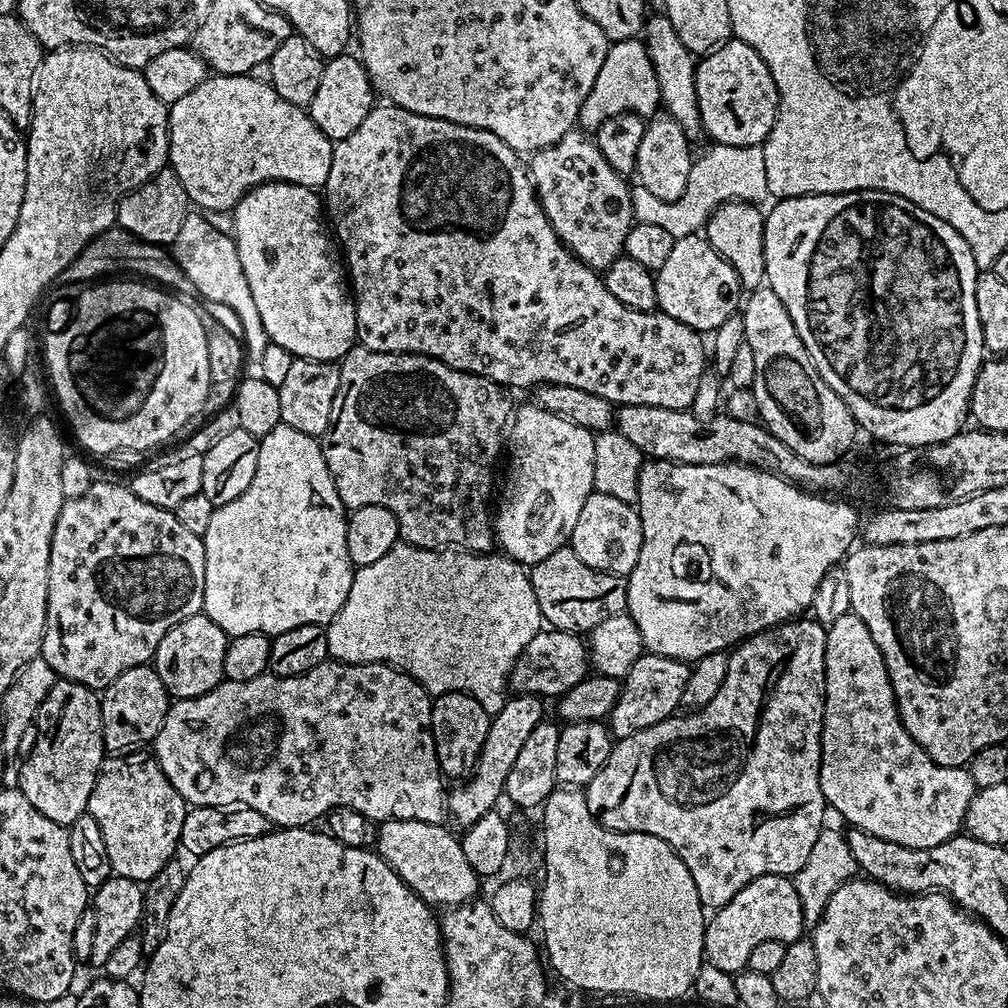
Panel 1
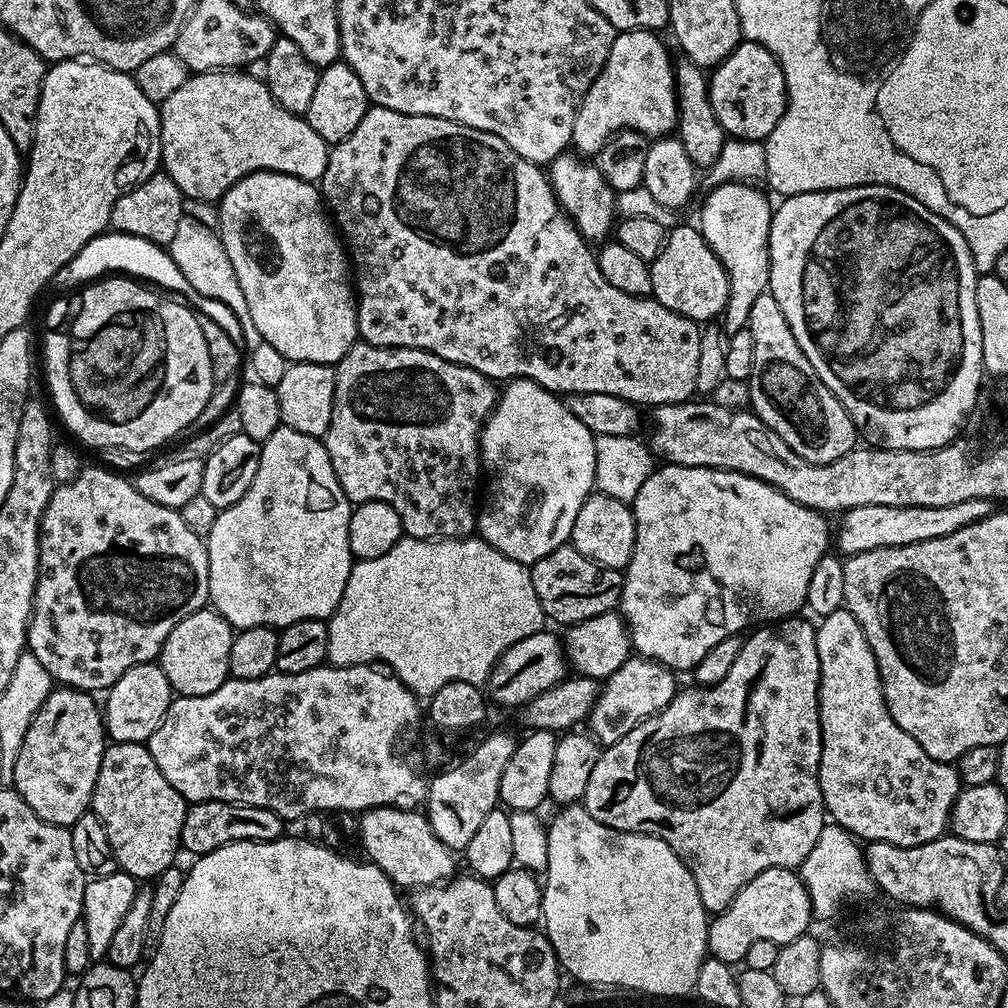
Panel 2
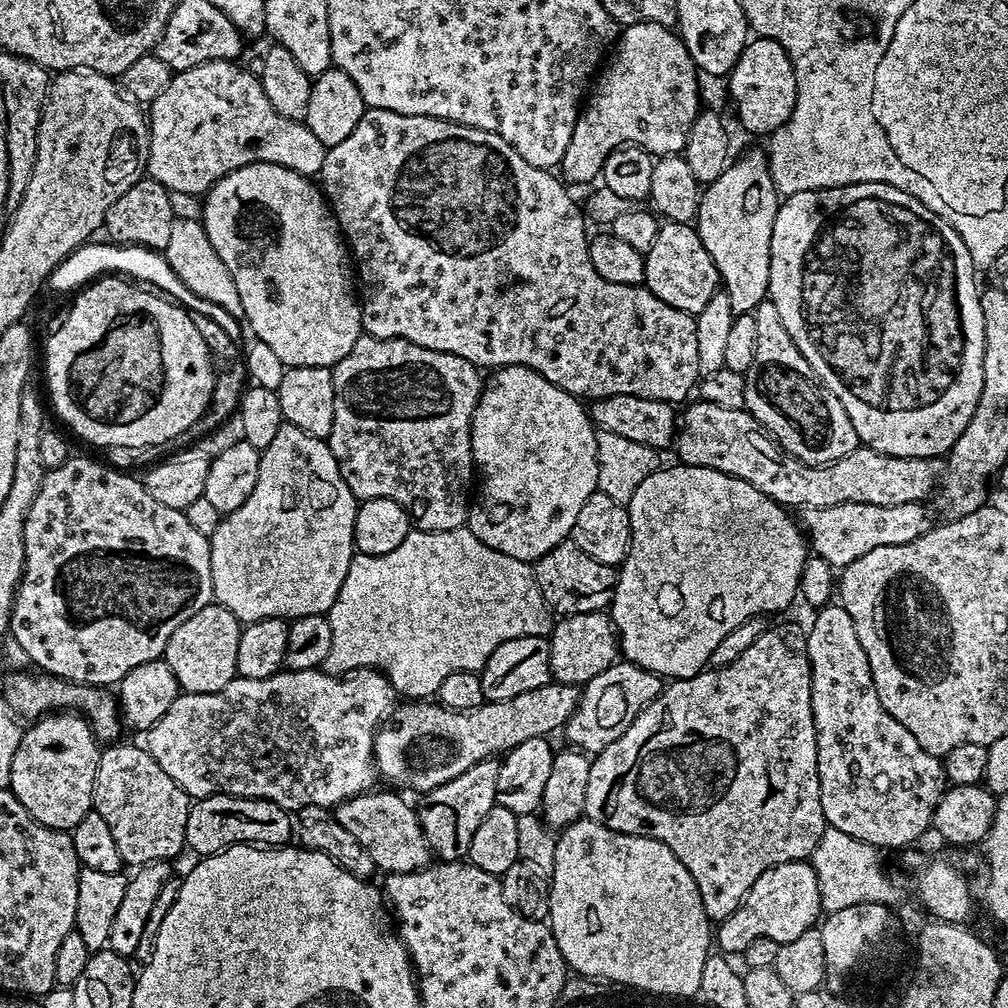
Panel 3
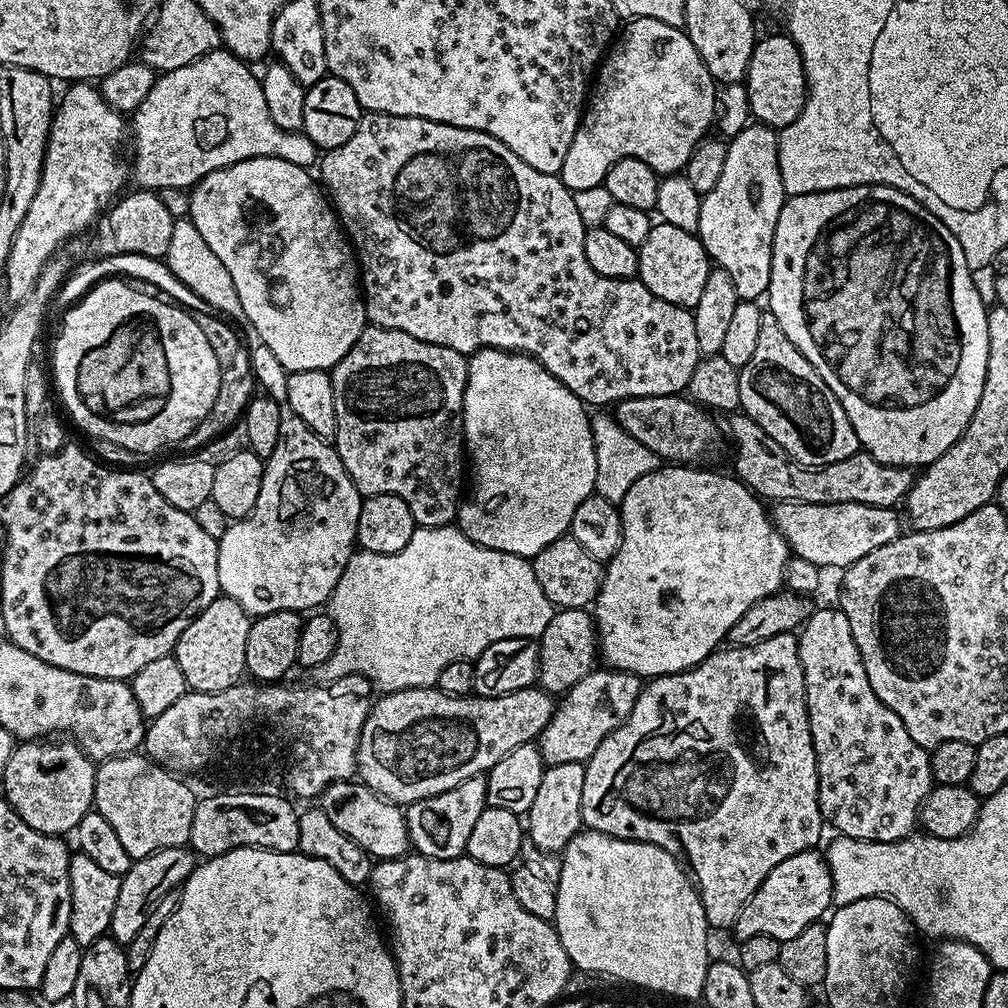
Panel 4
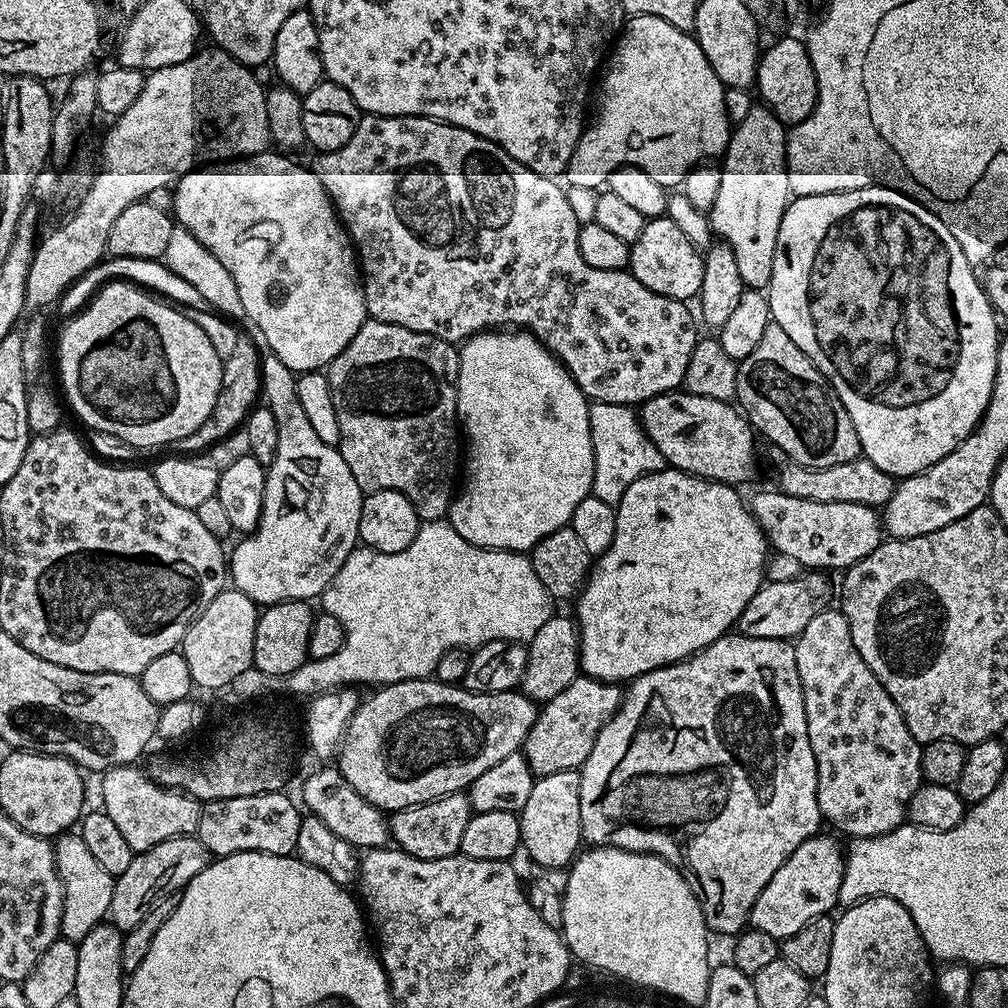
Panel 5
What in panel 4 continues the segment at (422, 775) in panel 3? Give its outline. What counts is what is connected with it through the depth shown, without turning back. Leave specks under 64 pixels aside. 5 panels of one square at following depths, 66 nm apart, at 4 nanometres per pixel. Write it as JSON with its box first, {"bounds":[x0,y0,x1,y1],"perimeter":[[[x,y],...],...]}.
{"bounds":[356,686,556,806],"perimeter":[[[435,686],[383,693],[360,731],[356,776],[371,792],[401,806],[454,790],[472,776],[487,773],[510,750],[533,743],[556,706],[553,693],[539,686],[505,696],[451,696]]]}

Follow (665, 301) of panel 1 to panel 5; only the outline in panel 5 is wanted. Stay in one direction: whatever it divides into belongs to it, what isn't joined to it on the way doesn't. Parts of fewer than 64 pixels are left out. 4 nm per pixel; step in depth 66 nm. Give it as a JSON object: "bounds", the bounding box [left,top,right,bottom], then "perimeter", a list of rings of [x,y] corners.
{"bounds":[628,214,704,302],"perimeter":[[[666,214],[649,219],[638,238],[630,244],[628,268],[646,290],[666,298],[685,302],[699,297],[704,277],[704,257],[701,249]]]}

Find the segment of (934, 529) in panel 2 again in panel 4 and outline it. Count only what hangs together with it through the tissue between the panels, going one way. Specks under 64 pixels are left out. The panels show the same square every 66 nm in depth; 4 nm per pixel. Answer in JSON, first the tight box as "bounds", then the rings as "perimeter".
{"bounds":[770,502,902,570],"perimeter":[[[776,502],[771,505],[770,515],[772,523],[788,543],[791,555],[806,558],[806,562],[814,562],[821,570],[848,568],[858,562],[858,558],[866,558],[870,550],[878,550],[878,546],[886,546],[886,542],[894,542],[902,535],[902,516],[896,508]]]}

